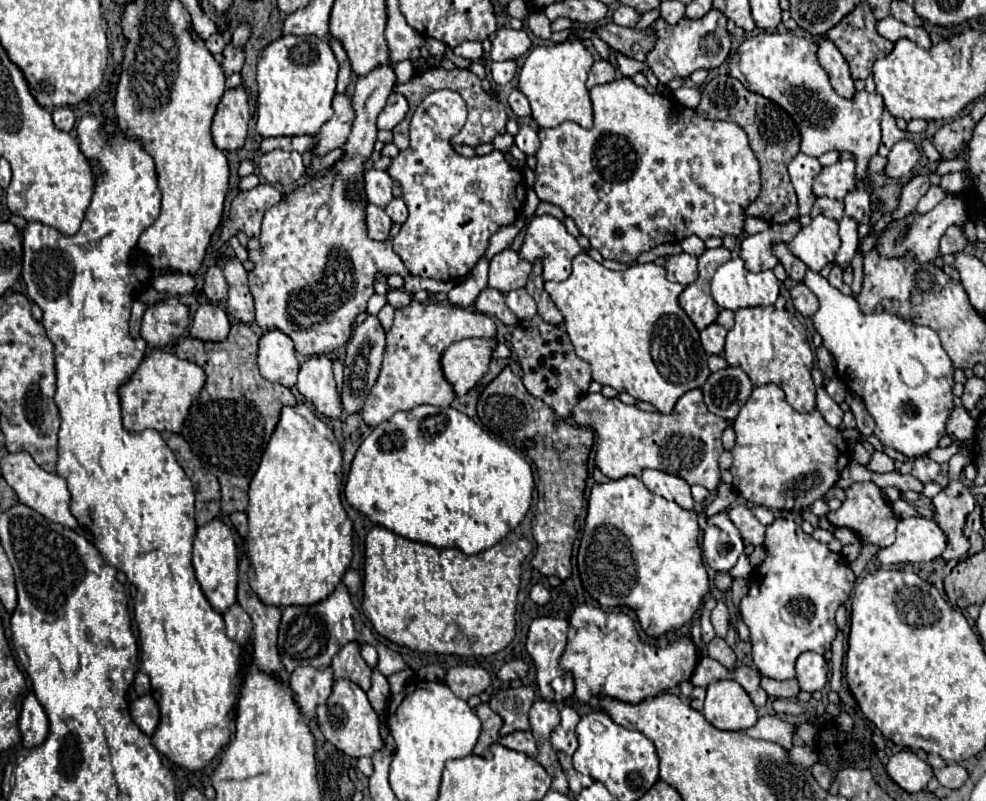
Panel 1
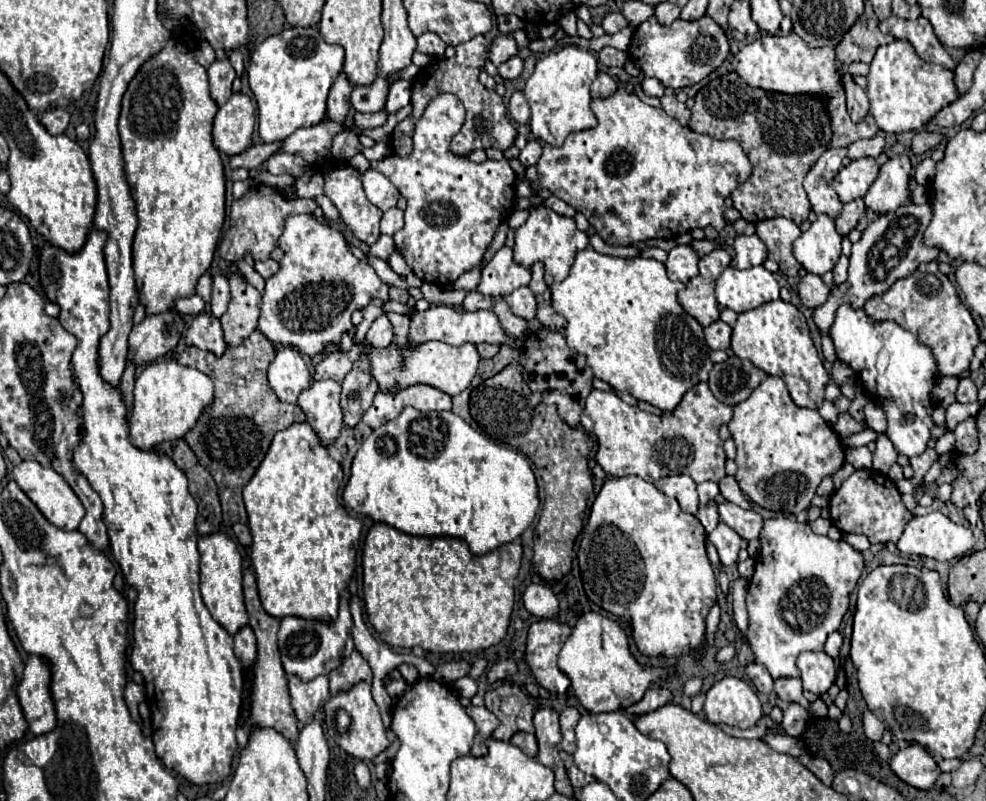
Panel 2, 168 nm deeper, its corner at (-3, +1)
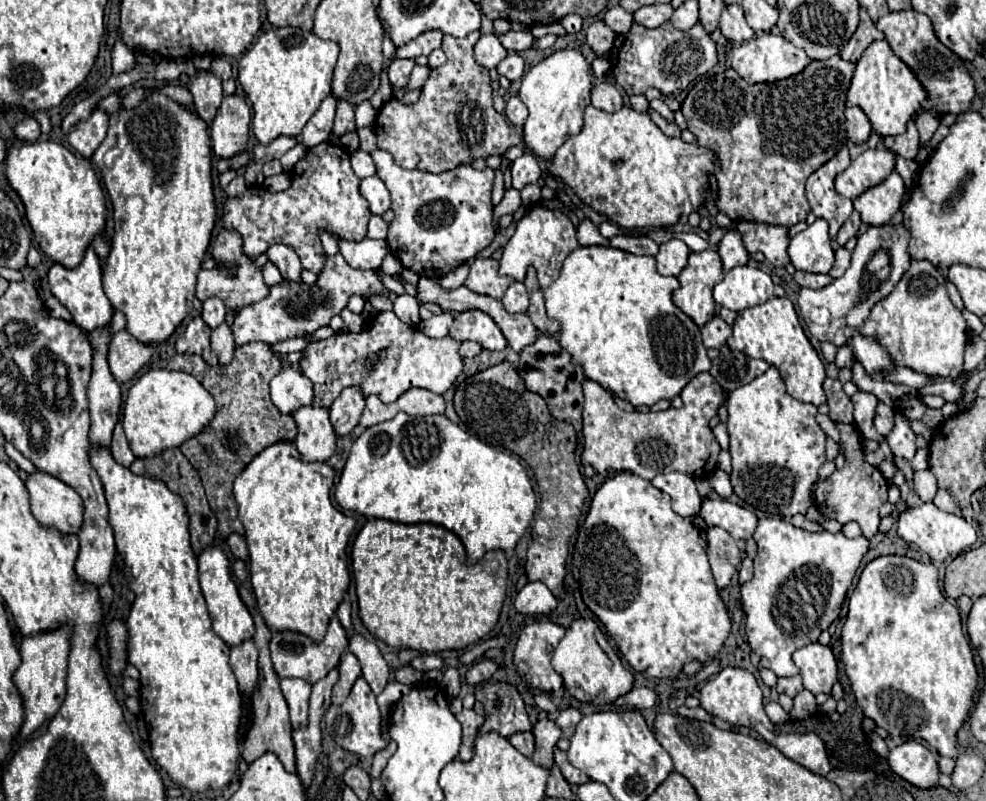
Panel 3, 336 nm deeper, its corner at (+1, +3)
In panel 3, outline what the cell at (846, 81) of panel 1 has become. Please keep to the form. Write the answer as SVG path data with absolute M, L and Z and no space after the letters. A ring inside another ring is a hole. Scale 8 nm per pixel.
M847 107L845 109L845 117L847 117L847 135L853 143L863 143L869 139L871 135L871 123L867 119L867 115L863 113L861 107Z

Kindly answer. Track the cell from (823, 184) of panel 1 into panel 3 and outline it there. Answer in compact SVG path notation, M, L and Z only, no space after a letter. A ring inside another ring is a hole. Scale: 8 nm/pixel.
M867 149L843 173L835 177L835 189L847 199L857 199L863 191L881 183L895 169L895 155L887 149Z

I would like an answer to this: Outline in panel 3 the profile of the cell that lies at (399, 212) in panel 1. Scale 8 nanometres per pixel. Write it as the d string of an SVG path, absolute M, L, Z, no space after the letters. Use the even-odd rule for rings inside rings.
M371 215L367 237L371 237L371 239L385 239L387 237L387 227L389 227L389 223L381 215Z

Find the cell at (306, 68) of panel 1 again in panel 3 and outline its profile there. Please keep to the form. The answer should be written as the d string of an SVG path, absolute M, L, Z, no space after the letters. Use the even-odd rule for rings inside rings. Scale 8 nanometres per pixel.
M283 27L269 29L255 39L239 61L239 83L253 105L253 133L261 143L271 143L279 135L299 135L321 101L331 95L333 67L339 45L315 33Z

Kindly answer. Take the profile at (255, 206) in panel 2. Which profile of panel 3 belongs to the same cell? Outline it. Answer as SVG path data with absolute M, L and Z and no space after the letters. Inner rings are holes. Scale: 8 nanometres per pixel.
M323 141L317 147L309 149L305 153L305 157L293 167L291 173L291 187L283 193L271 193L265 187L249 187L245 191L243 197L235 197L235 199L227 199L225 201L225 215L223 215L223 227L237 231L243 237L243 253L249 259L257 259L259 255L263 255L271 245L275 243L283 243L283 245L291 245L297 255L301 257L301 265L313 273L319 273L323 267L323 247L317 235L317 229L323 227L327 231L335 231L341 239L353 239L353 241L363 241L367 237L367 223L371 217L369 211L369 203L365 197L361 197L359 193L359 183L361 179L355 177L351 165L349 165L349 153L335 143Z

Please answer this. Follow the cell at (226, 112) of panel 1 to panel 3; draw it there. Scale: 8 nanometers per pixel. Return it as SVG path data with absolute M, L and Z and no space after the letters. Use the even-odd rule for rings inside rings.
M239 95L223 97L221 107L209 127L213 151L217 157L229 159L247 149L251 109Z

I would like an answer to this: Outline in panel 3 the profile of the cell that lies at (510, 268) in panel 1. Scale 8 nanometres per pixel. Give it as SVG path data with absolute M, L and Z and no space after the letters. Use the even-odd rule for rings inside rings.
M475 259L471 265L471 273L465 281L465 287L475 293L481 293L481 295L501 299L505 295L507 287L511 283L515 283L515 279L501 277L497 271L499 271L497 259Z

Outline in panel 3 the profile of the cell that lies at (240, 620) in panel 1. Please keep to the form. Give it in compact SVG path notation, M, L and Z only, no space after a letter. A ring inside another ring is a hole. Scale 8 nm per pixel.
M251 639L231 647L231 667L243 693L253 693L257 683L257 647Z

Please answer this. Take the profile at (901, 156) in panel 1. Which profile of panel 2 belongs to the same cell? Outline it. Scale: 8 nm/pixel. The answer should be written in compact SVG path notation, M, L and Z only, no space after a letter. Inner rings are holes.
M897 155L889 159L881 167L881 173L875 179L875 183L869 187L867 195L863 197L865 207L883 215L907 203L909 177L911 177L911 163L905 155Z

